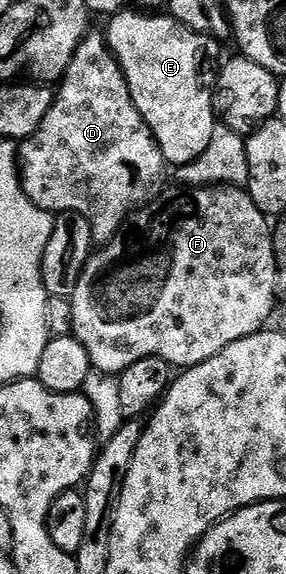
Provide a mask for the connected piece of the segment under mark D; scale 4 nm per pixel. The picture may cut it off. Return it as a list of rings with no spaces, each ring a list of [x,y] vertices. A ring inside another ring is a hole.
[[[104,32],[85,34],[59,82],[59,88],[47,119],[39,125],[39,131],[20,142],[21,186],[27,199],[48,213],[78,213],[86,217],[91,223],[94,242],[98,246],[108,245],[130,215],[158,200],[156,197],[161,193],[161,180],[165,177],[167,163],[153,138],[151,127],[147,127],[131,99],[127,79],[105,42]]]

